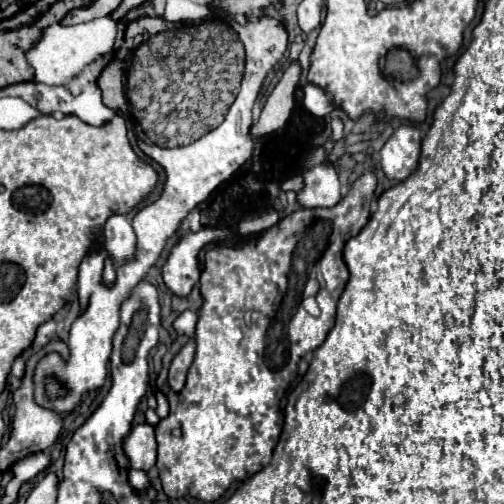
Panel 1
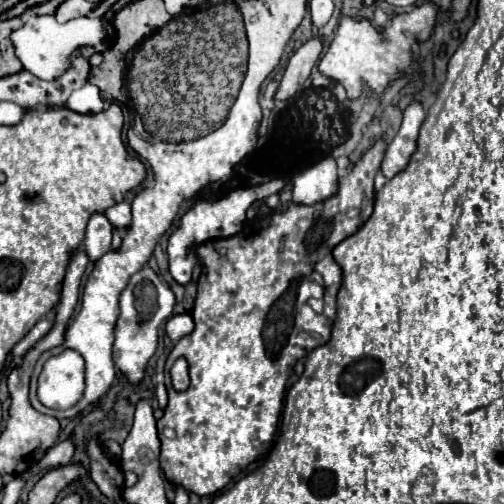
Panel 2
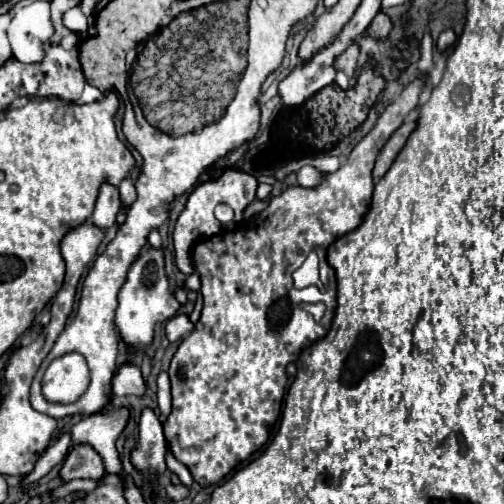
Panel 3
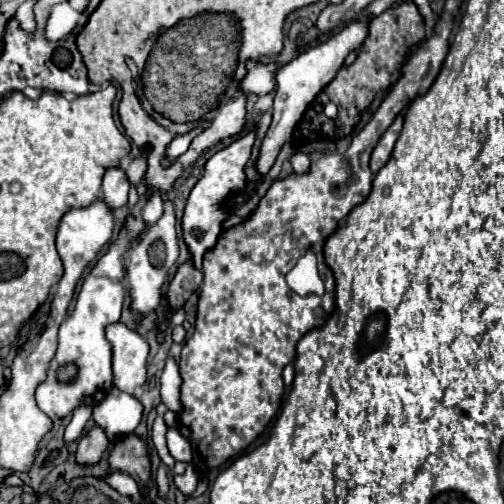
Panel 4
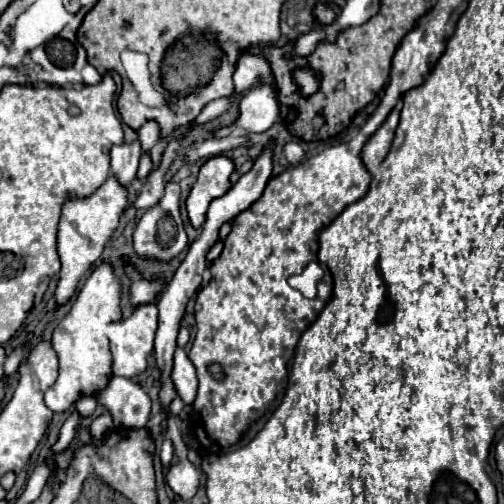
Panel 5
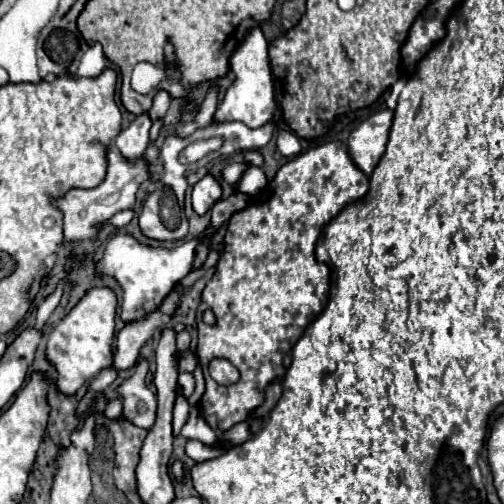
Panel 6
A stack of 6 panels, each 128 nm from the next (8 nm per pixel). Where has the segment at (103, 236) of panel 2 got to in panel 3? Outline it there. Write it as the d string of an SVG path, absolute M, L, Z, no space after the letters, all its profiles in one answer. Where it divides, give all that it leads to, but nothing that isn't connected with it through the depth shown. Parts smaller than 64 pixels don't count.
M104 184L100 188L100 196L96 200L96 208L92 212L92 224L102 228L102 230L108 230L114 220L116 220L116 214L120 210L120 194L118 194L118 188L112 188L110 184Z

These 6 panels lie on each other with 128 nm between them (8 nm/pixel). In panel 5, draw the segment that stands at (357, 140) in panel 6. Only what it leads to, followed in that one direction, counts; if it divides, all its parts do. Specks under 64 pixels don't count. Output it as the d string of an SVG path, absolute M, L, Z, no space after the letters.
M394 108L386 118L386 122L376 130L376 134L366 142L362 150L362 160L364 160L364 166L370 170L370 174L380 166L380 162L386 158L390 150L390 144L394 140L394 132L398 126L398 114L400 114L398 108Z

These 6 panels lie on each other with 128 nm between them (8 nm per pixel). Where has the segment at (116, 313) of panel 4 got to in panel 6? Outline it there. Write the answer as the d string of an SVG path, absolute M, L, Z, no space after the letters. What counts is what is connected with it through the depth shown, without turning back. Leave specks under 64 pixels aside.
M106 286L90 288L82 296L82 300L48 334L46 358L58 370L57 385L64 395L74 395L86 382L96 378L104 368L112 366L116 306L118 306L118 302L116 302L114 290L110 290Z

